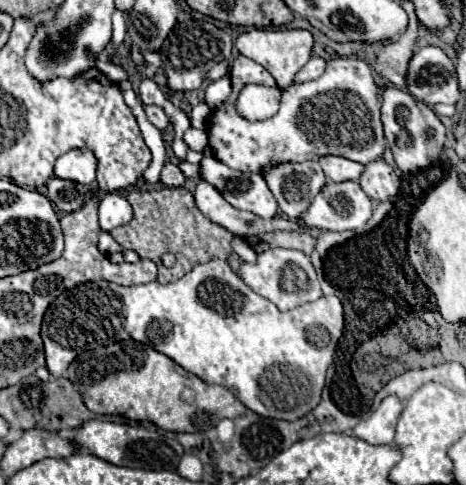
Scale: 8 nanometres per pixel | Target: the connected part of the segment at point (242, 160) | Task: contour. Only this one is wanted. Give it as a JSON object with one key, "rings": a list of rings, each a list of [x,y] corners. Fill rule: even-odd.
{"rings":[[[239,55],[231,65],[233,91],[221,109],[213,109],[207,123],[211,153],[237,171],[263,173],[263,169],[279,163],[301,163],[323,155],[339,155],[363,165],[381,159],[387,149],[381,125],[381,103],[377,99],[377,83],[371,67],[363,59],[339,57],[327,61],[327,69],[319,79],[293,83],[281,91],[281,109],[275,117],[249,123],[235,111],[235,101],[243,85],[261,83],[273,87],[271,73],[255,61]]]}

